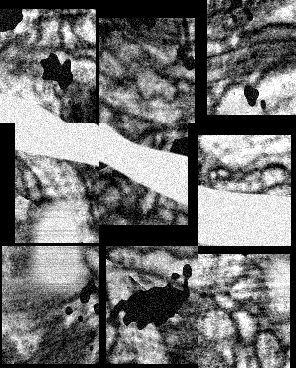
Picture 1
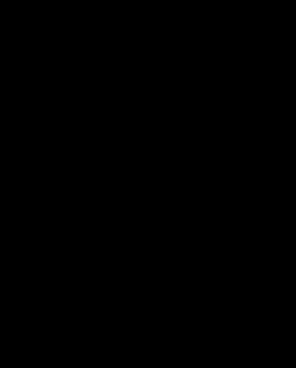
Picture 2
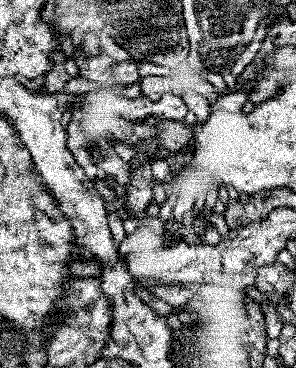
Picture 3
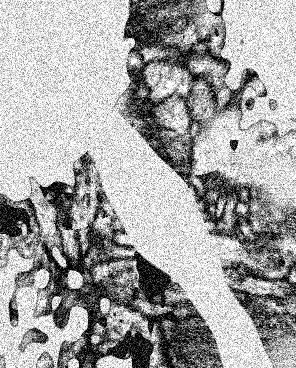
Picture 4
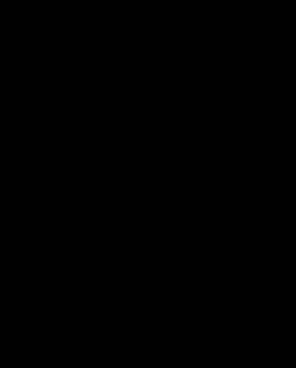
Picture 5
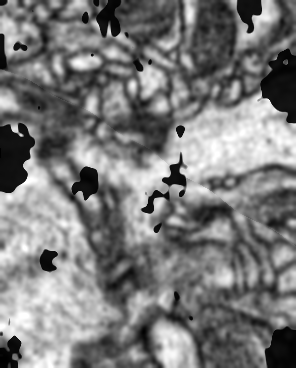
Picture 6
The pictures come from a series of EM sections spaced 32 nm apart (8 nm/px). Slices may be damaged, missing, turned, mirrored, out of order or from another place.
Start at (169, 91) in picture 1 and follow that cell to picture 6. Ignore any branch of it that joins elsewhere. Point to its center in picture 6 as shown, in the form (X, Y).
(152, 79)

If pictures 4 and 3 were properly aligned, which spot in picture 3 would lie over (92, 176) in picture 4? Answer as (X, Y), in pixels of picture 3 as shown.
(142, 156)

